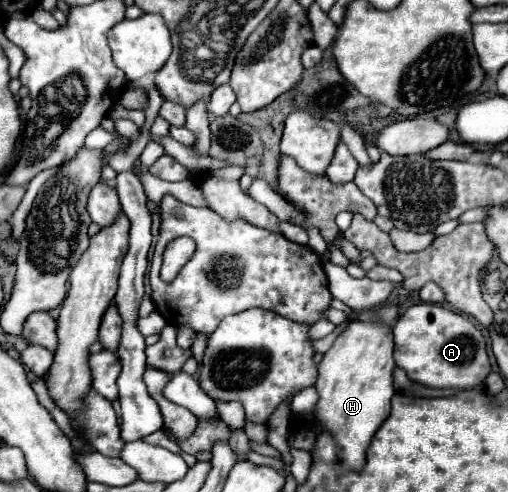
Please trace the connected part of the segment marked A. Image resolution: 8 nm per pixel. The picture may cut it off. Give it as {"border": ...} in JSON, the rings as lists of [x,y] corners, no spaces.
{"border":[[[436,304],[410,306],[394,324],[394,358],[406,374],[432,388],[476,388],[490,372],[484,334],[462,314]]]}

